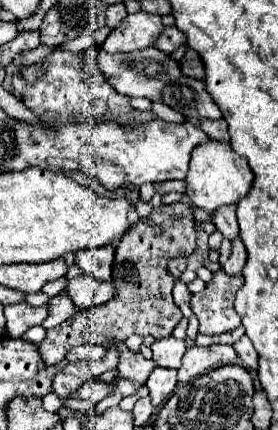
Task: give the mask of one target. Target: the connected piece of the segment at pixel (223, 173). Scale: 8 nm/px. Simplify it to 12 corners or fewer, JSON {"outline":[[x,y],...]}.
{"outline":[[230,143],[192,153],[188,197],[214,215],[250,191],[254,173]]}

